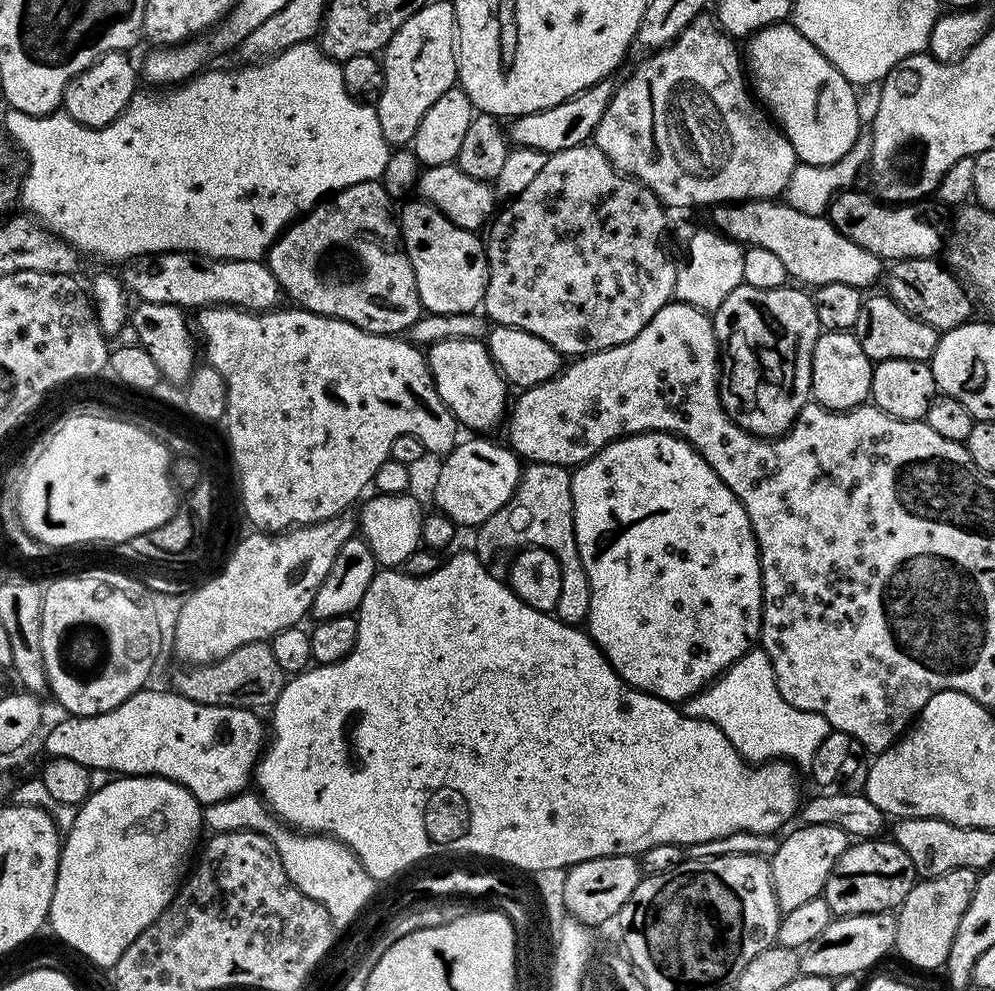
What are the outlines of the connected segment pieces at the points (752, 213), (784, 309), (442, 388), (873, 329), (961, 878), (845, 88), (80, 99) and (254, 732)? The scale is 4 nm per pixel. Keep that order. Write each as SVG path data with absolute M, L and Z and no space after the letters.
M775 199L716 206L711 212L712 220L716 223L713 225L719 226L725 235L748 246L771 250L781 259L782 266L786 266L789 277L801 285L819 286L826 282L846 282L846 286L868 290L879 276L881 279L880 257L844 236L833 226L827 215L811 216Z
M741 282L716 308L712 328L720 347L720 405L732 421L754 436L783 436L812 395L814 342L818 342L822 329L811 295L800 286L755 288Z
M483 339L438 342L427 349L426 355L438 394L455 416L457 425L464 427L465 424L476 434L491 433L488 431L499 424L501 427L510 404L510 388L490 358Z
M887 294L871 295L865 295L854 329L858 338L858 346L862 346L862 351L874 362L890 358L931 361L941 338L941 333L937 328L914 318L906 310L902 310L902 306L894 303Z
M974 868L950 870L941 876L917 879L915 886L900 903L896 917L895 955L900 955L916 970L943 969L948 963L950 945L954 943L954 933L958 931L958 922L970 906L970 898L976 889L978 872Z
M791 22L759 28L752 33L747 44L746 68L750 73L751 87L759 103L767 109L771 119L779 125L785 138L794 146L797 161L822 168L843 158L856 145L856 139L862 134L860 108L856 105L857 89L853 84Z
M128 52L102 54L102 58L86 66L82 74L70 78L70 82L66 82L64 91L62 105L64 113L74 118L74 122L87 128L104 128L110 122L114 122L114 118L118 118L122 110L126 110L126 106L138 92L136 88L138 68L137 65L136 68L132 65L130 57Z
M145 686L135 692L122 706L106 714L93 716L65 715L48 733L45 731L44 748L49 757L69 760L86 766L89 770L101 768L120 776L160 776L180 784L201 806L217 804L231 796L239 796L249 787L256 765L266 747L266 724L259 720L250 708L210 706L199 704L181 696L175 690L159 692L153 686Z

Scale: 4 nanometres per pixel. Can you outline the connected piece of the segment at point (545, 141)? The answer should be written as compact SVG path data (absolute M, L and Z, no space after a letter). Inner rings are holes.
M611 79L600 80L594 86L582 90L568 100L558 102L558 106L550 106L541 112L515 117L507 125L506 136L515 147L533 148L536 151L561 152L579 144L587 144L596 135L598 122L602 122L602 114L610 102L614 91ZM512 124L512 125L511 125Z

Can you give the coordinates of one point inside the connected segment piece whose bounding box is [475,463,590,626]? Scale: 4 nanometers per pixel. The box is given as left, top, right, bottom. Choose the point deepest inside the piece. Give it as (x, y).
(540, 514)

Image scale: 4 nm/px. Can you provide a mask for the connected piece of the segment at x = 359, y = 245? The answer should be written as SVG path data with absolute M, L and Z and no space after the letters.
M371 180L370 182L362 182L355 184L349 188L343 188L341 192L335 193L327 202L321 202L307 213L303 218L297 219L290 227L281 233L279 239L268 251L266 263L270 271L274 274L274 278L278 278L280 283L280 291L285 297L293 296L293 301L298 302L299 307L305 312L316 312L320 316L329 316L330 318L338 318L350 322L354 326L358 326L364 332L373 332L379 336L396 336L397 334L407 333L409 326L422 315L420 299L418 298L418 290L414 282L414 270L410 266L410 258L408 251L404 249L404 241L401 239L400 225L391 208L394 206L394 200L388 196L382 183Z

